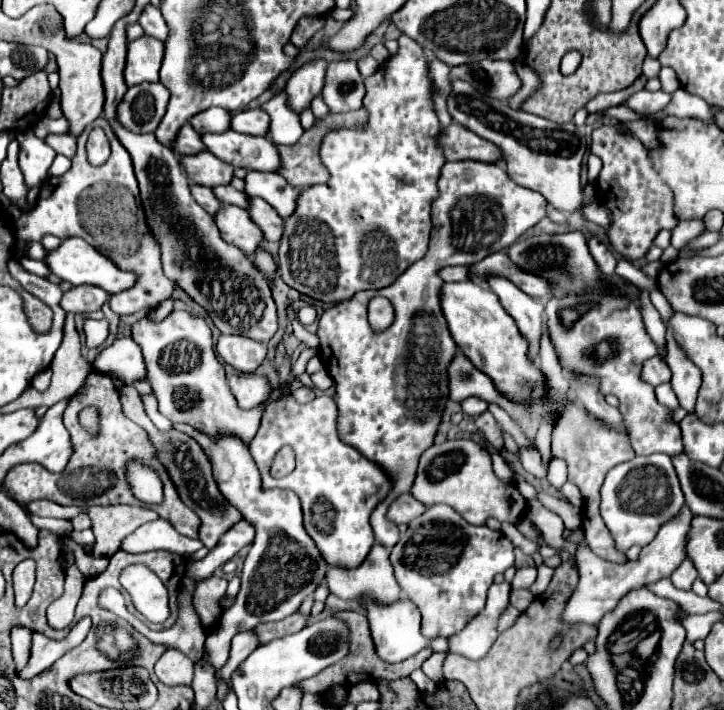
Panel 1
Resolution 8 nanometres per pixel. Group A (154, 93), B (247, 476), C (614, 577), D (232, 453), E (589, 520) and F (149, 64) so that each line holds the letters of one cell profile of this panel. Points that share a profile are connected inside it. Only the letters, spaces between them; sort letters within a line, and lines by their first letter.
A
B D
C
E
F

